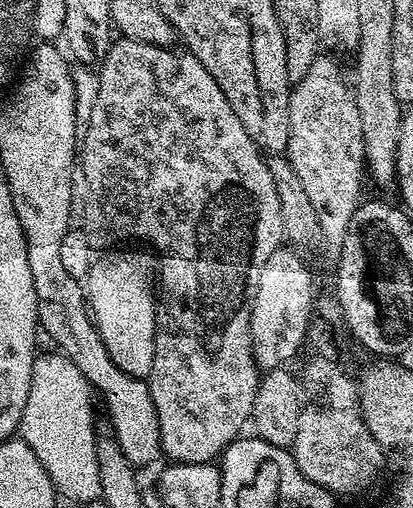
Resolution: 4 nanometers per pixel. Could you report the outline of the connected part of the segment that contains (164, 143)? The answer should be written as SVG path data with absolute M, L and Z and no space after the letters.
M125 38L115 39L111 43L96 72L99 90L91 118L80 136L80 167L87 182L85 223L98 232L118 232L121 228L126 228L132 239L147 240L154 244L153 251L156 256L158 251L158 256L162 259L162 288L160 284L160 299L156 304L158 317L154 331L154 361L148 377L160 426L158 442L161 455L167 456L167 461L176 464L209 464L217 461L222 451L239 439L241 432L238 431L245 424L247 427L252 414L252 402L256 402L260 369L254 357L254 342L250 333L252 308L260 282L260 270L264 270L268 254L272 254L283 243L284 233L280 198L276 195L276 184L272 182L272 174L266 166L267 159L248 134L248 130L244 130L244 122L236 118L236 110L228 106L228 98L224 98L224 90L216 86L216 78L212 78L212 74L204 70L204 66L195 56L174 51Z

